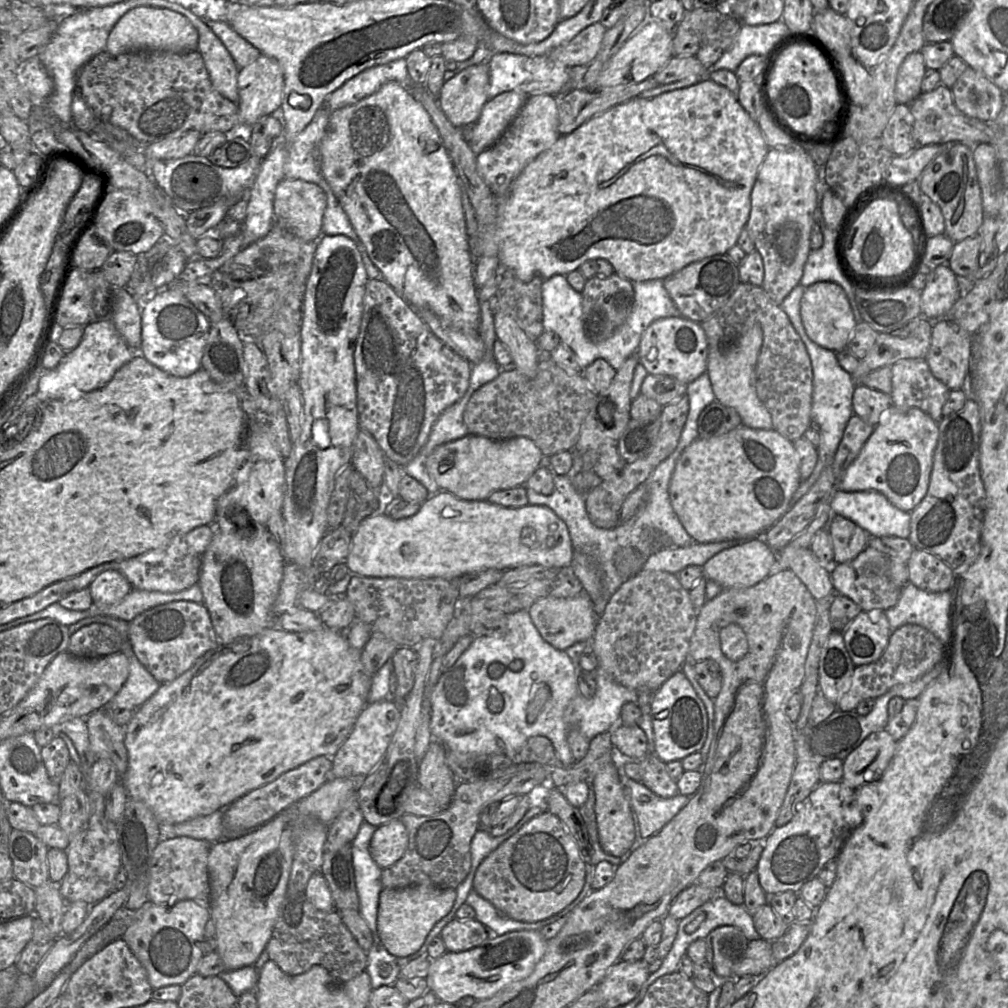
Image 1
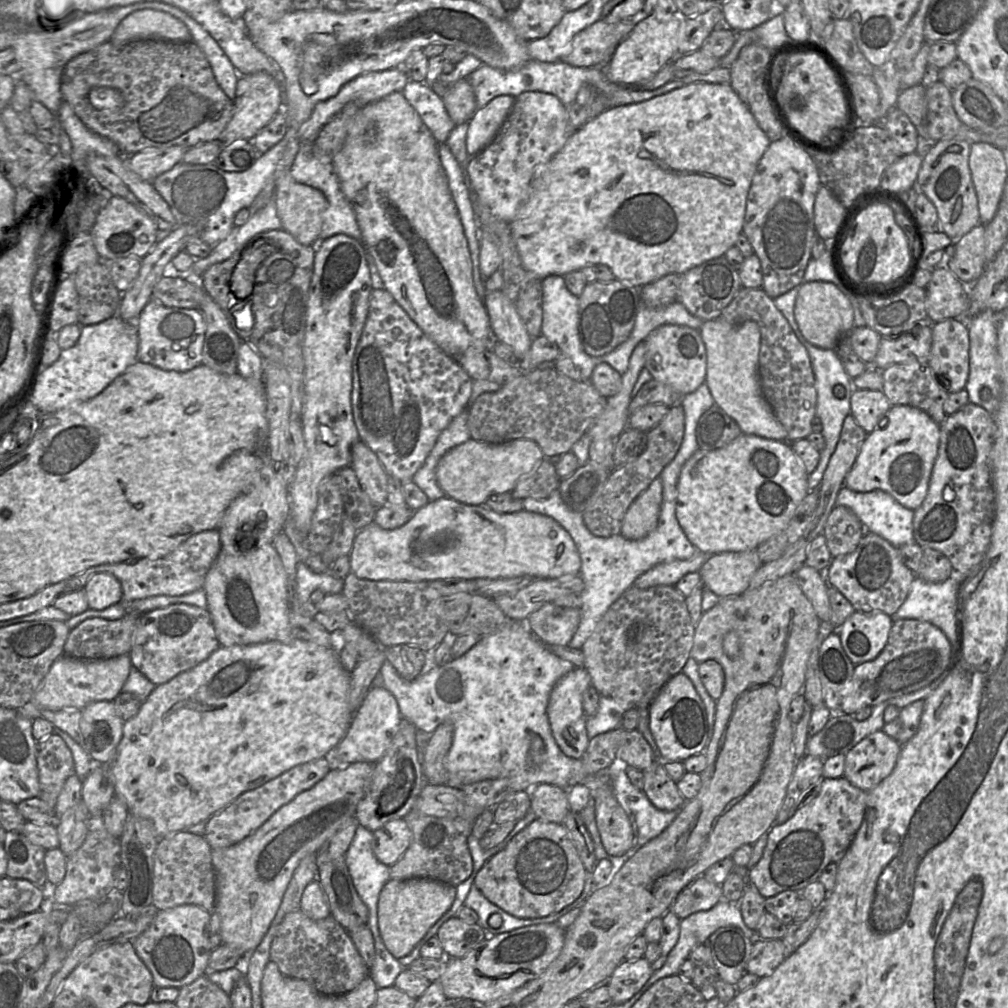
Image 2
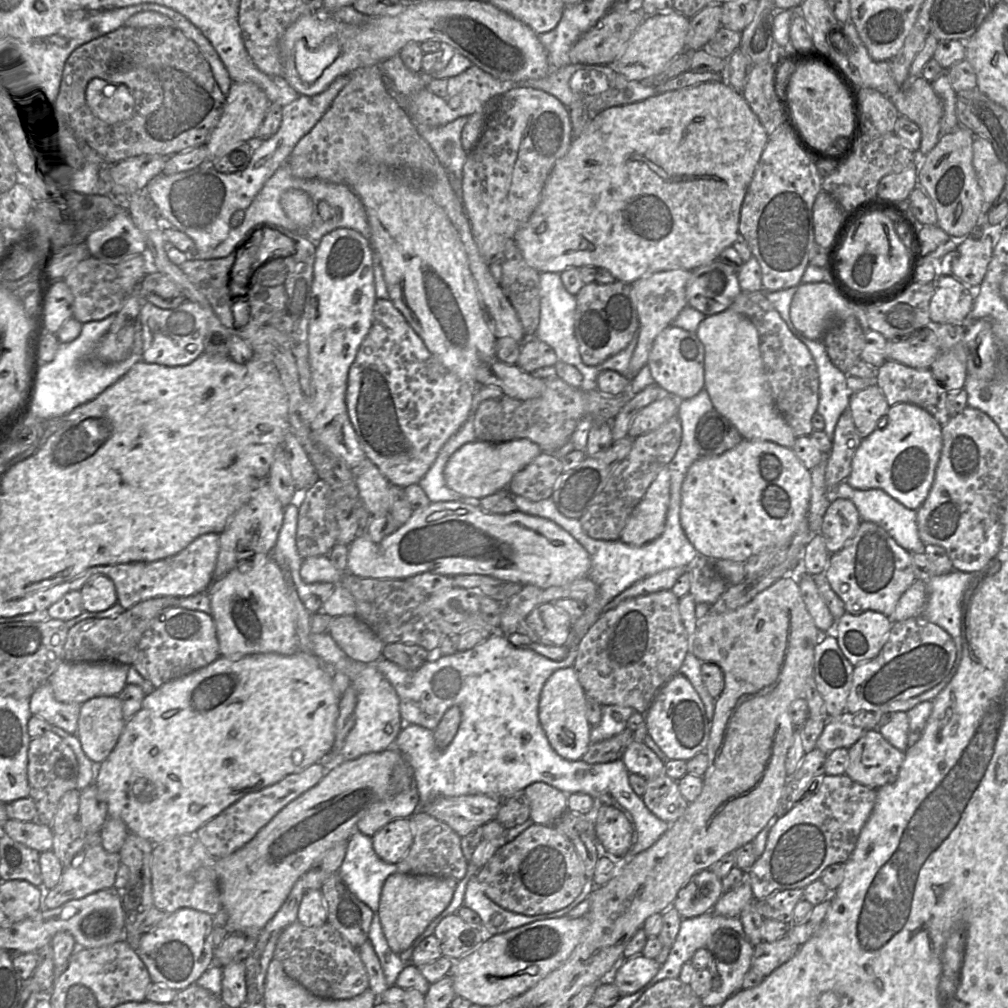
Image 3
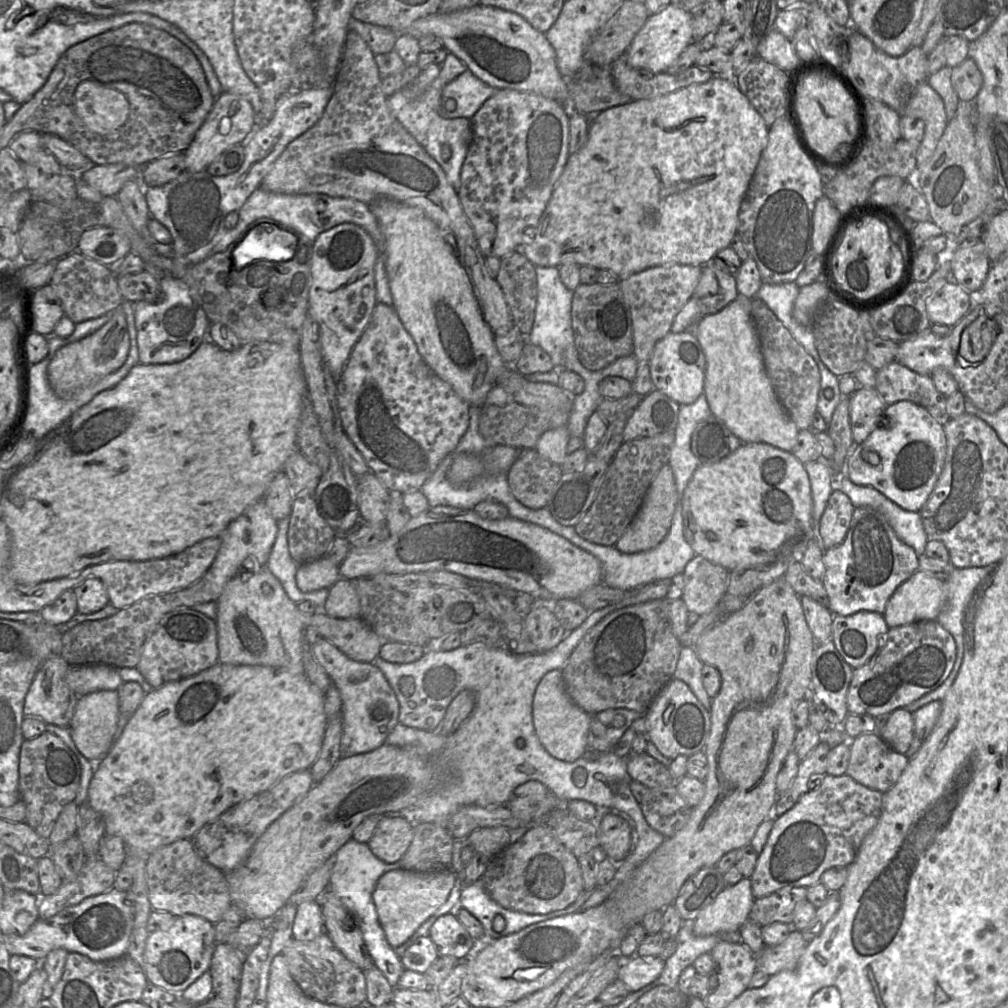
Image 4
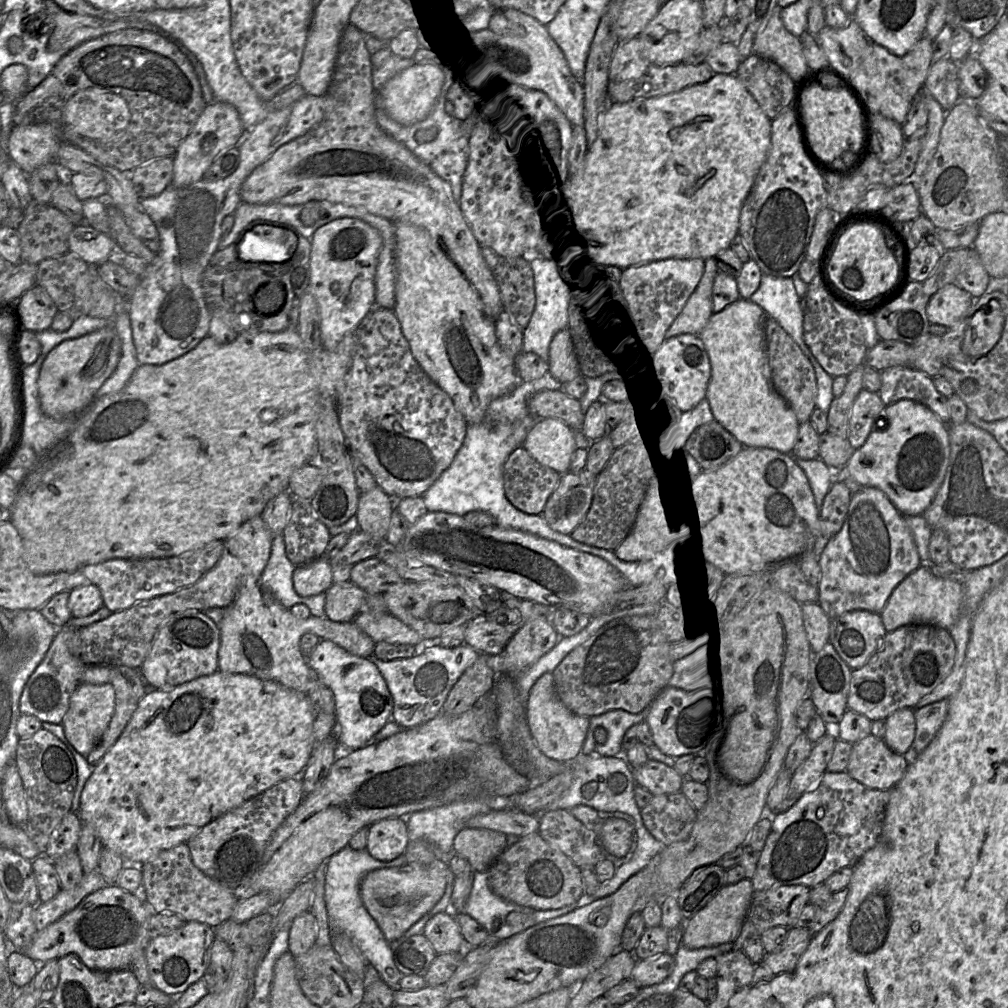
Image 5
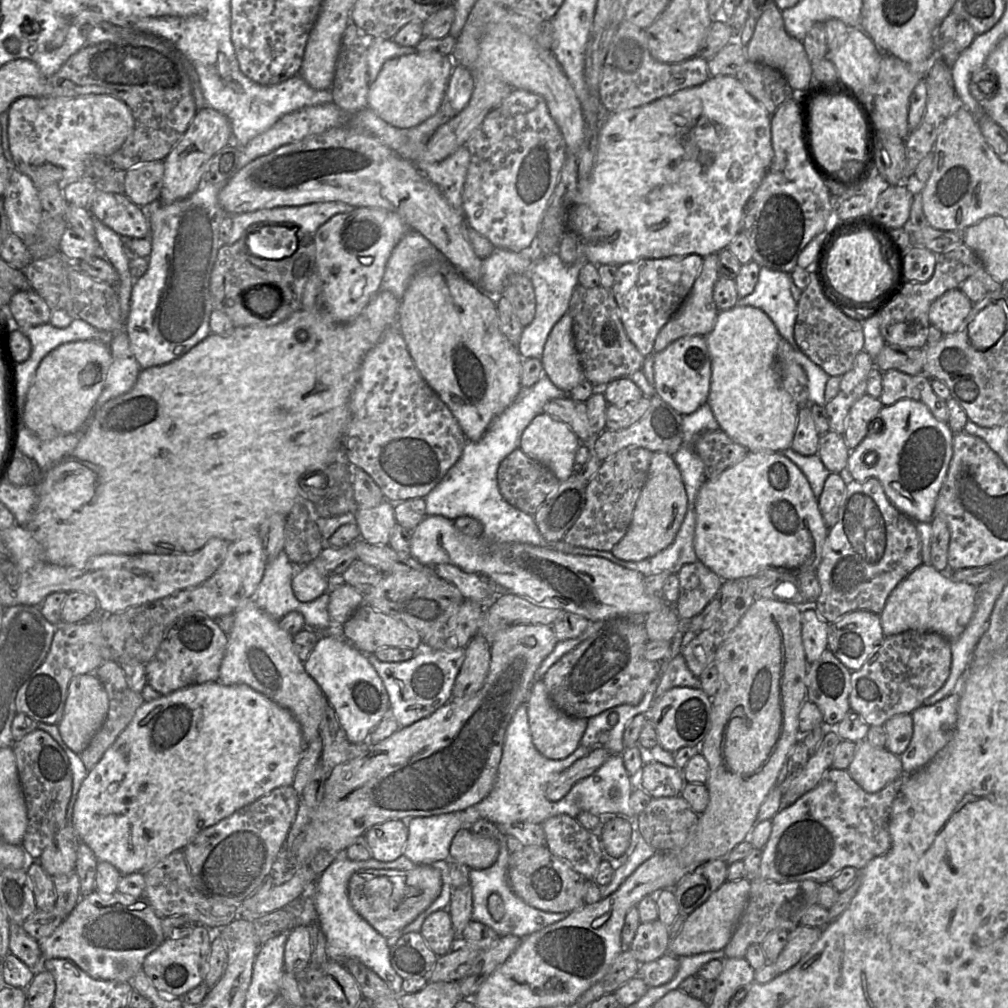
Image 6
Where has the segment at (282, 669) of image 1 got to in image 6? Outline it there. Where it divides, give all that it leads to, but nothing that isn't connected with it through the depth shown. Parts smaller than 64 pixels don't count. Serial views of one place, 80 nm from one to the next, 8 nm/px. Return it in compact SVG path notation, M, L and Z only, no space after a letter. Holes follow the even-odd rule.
M219 681L191 685L142 704L130 724L108 748L101 760L88 771L74 804L71 824L80 842L89 846L98 861L111 863L122 875L145 872L174 851L183 850L204 829L217 824L275 788L291 785L303 750L301 728L293 715L248 685L225 686Z

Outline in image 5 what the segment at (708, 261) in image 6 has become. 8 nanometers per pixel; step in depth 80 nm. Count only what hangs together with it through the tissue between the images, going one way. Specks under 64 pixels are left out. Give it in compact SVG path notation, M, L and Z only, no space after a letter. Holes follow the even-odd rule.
M716 258L704 260L703 275L685 306L665 333L665 340L682 334L698 335L708 323L712 311L712 287L718 270Z

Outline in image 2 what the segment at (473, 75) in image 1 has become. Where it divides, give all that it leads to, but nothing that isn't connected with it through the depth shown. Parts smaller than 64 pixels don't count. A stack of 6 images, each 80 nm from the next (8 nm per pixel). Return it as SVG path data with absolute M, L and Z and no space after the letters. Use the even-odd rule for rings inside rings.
M466 78L451 84L442 99L456 125L468 123L477 110L473 89Z

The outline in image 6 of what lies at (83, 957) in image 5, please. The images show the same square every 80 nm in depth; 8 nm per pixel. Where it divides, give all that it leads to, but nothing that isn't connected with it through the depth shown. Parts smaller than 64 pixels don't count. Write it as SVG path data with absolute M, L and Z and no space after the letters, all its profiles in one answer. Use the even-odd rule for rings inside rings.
M94 890L82 896L55 931L38 943L44 960L69 959L94 979L131 983L143 969L146 956L165 939L162 918L145 896L135 898L119 891L101 894Z

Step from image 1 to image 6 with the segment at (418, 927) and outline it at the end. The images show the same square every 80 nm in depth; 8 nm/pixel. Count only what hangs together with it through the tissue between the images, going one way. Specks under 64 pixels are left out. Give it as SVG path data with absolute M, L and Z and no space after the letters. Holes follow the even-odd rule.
M418 865L407 871L361 870L351 876L348 884L349 901L354 910L385 938L413 922L439 897L441 891L441 874L431 865Z

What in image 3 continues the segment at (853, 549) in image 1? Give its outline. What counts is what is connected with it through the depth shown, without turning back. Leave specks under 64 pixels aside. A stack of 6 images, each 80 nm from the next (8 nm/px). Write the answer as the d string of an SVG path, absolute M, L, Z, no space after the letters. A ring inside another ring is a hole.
M832 500L820 528L827 551L832 554L841 550L853 538L861 521L856 506L850 500Z

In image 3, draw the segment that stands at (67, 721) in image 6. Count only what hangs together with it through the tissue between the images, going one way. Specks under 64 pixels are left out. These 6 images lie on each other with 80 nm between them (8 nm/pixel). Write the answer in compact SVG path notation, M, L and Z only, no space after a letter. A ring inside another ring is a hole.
M118 696L89 699L80 707L76 736L87 757L102 763L115 748L125 726Z

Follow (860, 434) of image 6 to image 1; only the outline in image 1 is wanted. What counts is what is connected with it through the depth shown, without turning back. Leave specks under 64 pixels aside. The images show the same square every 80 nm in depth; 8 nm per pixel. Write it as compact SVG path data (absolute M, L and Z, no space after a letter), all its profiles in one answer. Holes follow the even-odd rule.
M857 384L852 397L853 413L869 425L876 426L883 411L892 406L889 395Z

